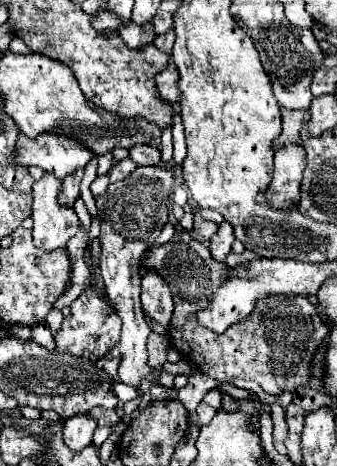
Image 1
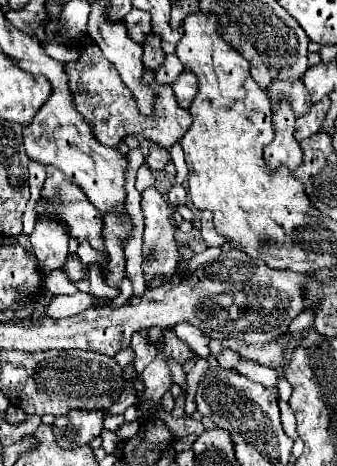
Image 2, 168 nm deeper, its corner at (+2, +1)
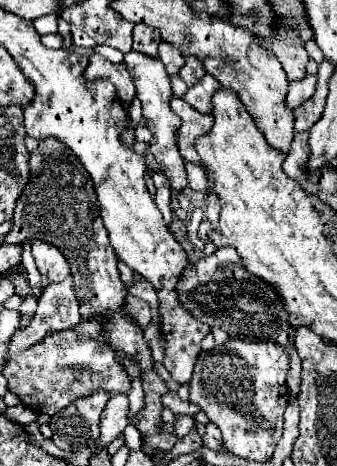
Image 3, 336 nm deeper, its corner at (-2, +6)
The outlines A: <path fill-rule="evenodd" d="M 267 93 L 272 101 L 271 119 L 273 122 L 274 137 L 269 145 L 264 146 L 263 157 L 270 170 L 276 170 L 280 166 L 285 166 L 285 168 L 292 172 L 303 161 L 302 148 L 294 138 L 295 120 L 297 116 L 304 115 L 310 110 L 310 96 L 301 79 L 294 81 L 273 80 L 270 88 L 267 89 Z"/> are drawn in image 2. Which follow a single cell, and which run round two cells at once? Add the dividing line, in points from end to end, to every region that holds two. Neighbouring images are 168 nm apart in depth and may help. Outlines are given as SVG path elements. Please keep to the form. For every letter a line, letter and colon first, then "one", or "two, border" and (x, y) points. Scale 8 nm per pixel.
A: two, border (272, 101), (280, 97), (285, 98), (296, 116)

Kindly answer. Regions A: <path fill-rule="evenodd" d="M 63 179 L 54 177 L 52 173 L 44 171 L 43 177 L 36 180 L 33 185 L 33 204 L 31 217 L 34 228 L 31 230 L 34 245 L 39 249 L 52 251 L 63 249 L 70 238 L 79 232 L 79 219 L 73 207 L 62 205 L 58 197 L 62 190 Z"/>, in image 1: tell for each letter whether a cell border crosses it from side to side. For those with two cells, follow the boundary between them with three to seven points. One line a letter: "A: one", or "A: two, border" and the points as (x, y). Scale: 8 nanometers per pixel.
A: one

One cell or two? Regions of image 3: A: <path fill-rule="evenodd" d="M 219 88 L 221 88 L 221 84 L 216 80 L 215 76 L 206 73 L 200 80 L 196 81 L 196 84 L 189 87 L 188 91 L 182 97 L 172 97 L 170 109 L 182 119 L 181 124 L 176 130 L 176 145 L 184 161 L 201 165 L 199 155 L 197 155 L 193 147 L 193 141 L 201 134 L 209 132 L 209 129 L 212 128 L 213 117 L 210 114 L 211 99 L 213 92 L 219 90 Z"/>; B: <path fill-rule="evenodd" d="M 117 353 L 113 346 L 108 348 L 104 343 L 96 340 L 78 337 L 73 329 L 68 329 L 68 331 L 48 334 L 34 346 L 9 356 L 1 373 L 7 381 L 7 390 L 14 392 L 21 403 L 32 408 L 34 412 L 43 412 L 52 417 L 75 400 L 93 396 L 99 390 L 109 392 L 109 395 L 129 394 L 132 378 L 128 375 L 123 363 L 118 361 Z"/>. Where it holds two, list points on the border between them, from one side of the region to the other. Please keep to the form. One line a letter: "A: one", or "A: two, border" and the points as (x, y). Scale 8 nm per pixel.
A: two, border (180, 97), (201, 113), (209, 114)
B: one

